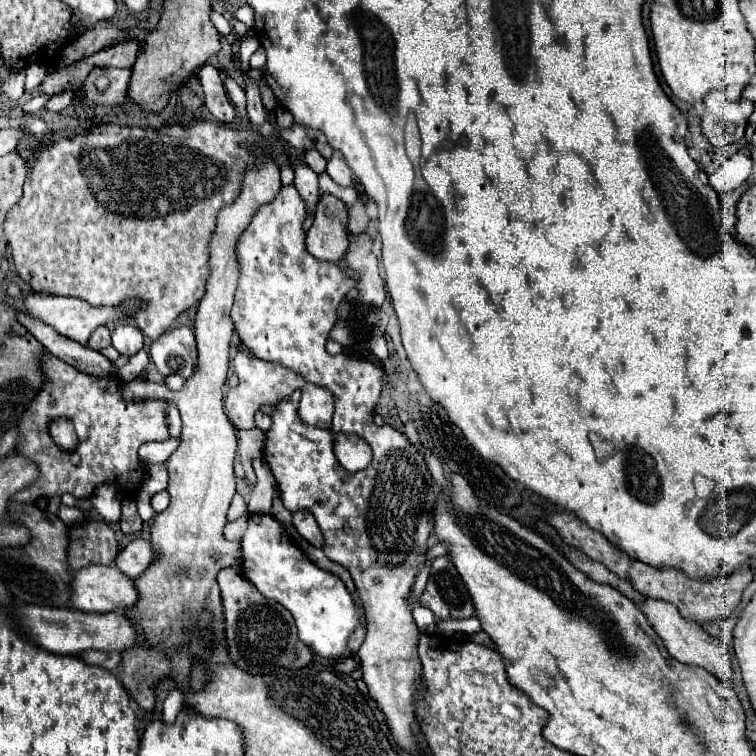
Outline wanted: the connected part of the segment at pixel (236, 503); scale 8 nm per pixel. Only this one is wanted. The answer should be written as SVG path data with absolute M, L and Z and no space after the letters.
M235 493L233 501L231 501L231 507L229 507L229 515L227 515L227 519L229 519L229 521L235 521L235 519L239 519L243 513L247 513L247 505L245 505L243 497L241 497L239 493Z

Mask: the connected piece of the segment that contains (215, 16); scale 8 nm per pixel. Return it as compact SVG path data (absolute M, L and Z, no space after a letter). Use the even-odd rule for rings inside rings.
M217 11L211 13L211 23L215 25L215 29L217 29L221 35L227 35L227 33L233 31L233 29L231 29L231 23L229 23L221 13L217 13Z

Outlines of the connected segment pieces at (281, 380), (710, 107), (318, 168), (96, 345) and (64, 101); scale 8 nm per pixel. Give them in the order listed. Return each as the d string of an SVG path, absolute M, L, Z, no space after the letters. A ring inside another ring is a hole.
M237 351L235 359L233 359L233 365L235 365L235 373L239 375L239 385L227 393L225 409L227 409L227 415L237 429L255 427L255 423L253 423L255 411L259 411L263 405L273 405L277 399L283 399L285 395L291 395L295 389L300 389L303 397L303 387L305 387L305 383L309 383L300 375L283 369L281 365L257 359L255 355L251 355L247 351Z
M709 93L705 101L705 115L701 121L703 135L715 145L725 147L729 143L741 141L749 117L753 113L751 101L727 101L721 93Z
M309 149L307 153L305 153L305 161L307 161L307 165L317 173L317 175L321 175L323 171L325 171L325 165L327 165L327 161L315 151L315 149Z
M99 327L91 333L91 339L89 339L89 347L93 349L103 349L103 347L109 347L111 345L111 331L107 327Z
M57 93L49 103L47 103L47 111L55 111L55 113L61 113L63 109L67 109L73 101L73 95L71 93Z

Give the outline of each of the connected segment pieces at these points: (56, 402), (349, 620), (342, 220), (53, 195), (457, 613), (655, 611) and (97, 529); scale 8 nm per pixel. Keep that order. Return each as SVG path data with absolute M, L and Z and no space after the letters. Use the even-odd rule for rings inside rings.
M47 353L47 357L45 357L43 373L47 377L47 385L41 389L39 397L35 397L35 401L29 405L29 411L21 417L21 421L19 421L21 435L19 435L19 443L17 443L17 453L21 451L25 457L35 461L41 469L41 475L39 475L39 481L35 481L35 485L29 485L27 489L19 491L15 495L15 501L35 503L37 497L55 497L55 495L61 497L65 493L69 493L77 499L89 499L99 485L115 485L123 493L131 493L131 495L139 493L143 483L145 483L147 469L139 461L137 449L147 441L165 441L165 439L169 439L169 429L167 429L167 423L165 423L165 409L167 409L165 401L127 403L121 397L121 383L119 381L97 379L97 377L91 377L87 373L81 373L75 367L67 365L65 361L59 361L51 353ZM59 417L67 418L72 423L75 419L76 422L85 424L89 428L89 439L79 443L73 451L59 449L53 443L51 435L49 435L49 423Z
M251 515L247 531L241 541L243 573L269 599L279 601L291 611L299 629L299 639L309 645L323 659L341 659L349 653L349 639L359 627L367 627L365 609L361 601L355 603L345 583L319 569L283 531L273 515Z
M321 193L315 221L307 231L307 249L321 261L341 261L349 249L347 205L335 195Z
M244 90L243 105L245 105L243 111L239 111L239 107L235 105L238 114L241 116L241 123L235 129L219 125L219 123L209 123L209 121L199 121L199 123L195 123L191 127L177 127L177 125L173 125L173 127L161 127L161 129L153 129L153 127L125 127L125 125L109 123L109 125L93 127L87 135L73 135L71 139L61 139L61 141L57 141L51 147L35 149L31 159L29 159L29 173L27 173L23 197L7 213L7 219L5 219L5 235L7 235L7 243L11 247L13 263L15 263L15 269L19 273L19 277L27 285L31 285L31 289L37 295L83 297L91 305L117 305L119 301L123 301L127 297L147 297L147 301L151 301L151 305L155 305L155 309L151 309L151 313L139 313L139 317L135 317L135 321L137 321L139 329L143 331L143 335L149 337L151 341L161 337L163 331L167 331L171 327L171 323L185 309L197 305L201 301L201 297L205 295L207 277L211 273L209 271L209 243L211 243L211 237L215 233L217 213L225 205L231 205L239 197L241 187L243 187L243 177L245 177L247 169L257 165L257 151L263 151L267 157L275 159L275 149L249 123Z
M447 555L433 561L429 583L421 597L421 605L431 609L439 621L475 617L475 605L469 597L467 585L451 563L453 561Z
M645 597L643 603L637 605L645 617L649 619L651 627L655 629L655 633L663 639L667 651L671 653L671 657L675 657L677 661L681 663L687 663L687 665L697 665L697 667L703 667L707 671L711 671L713 675L717 675L727 687L731 687L731 679L733 679L733 669L731 669L731 657L729 657L729 651L727 647L717 641L715 637L711 637L697 621L691 621L691 619L685 619L681 615L681 611L675 607L675 605L669 605L667 601L659 601L659 599L651 599L651 597Z
M85 521L85 525L69 529L69 565L79 571L87 565L113 565L119 553L113 529L107 523Z

